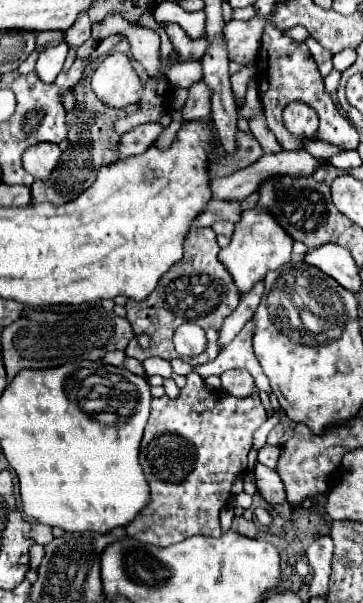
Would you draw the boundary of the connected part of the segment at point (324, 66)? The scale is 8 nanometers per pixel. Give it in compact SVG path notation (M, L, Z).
M307 37L305 45L309 47L309 51L311 51L311 55L313 55L313 59L315 59L315 63L317 63L319 71L321 71L321 75L327 77L333 71L333 65L331 65L331 55L333 53L327 51L327 49L323 49L313 37Z

